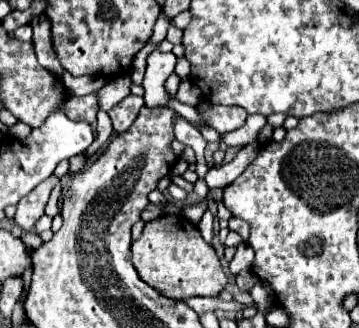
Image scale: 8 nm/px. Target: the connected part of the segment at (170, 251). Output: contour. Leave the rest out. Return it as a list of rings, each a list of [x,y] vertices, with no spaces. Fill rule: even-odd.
[[[162,215],[146,223],[142,235],[132,243],[132,265],[144,283],[174,301],[214,297],[226,285],[226,275],[216,251],[202,239],[198,227],[184,215]]]

